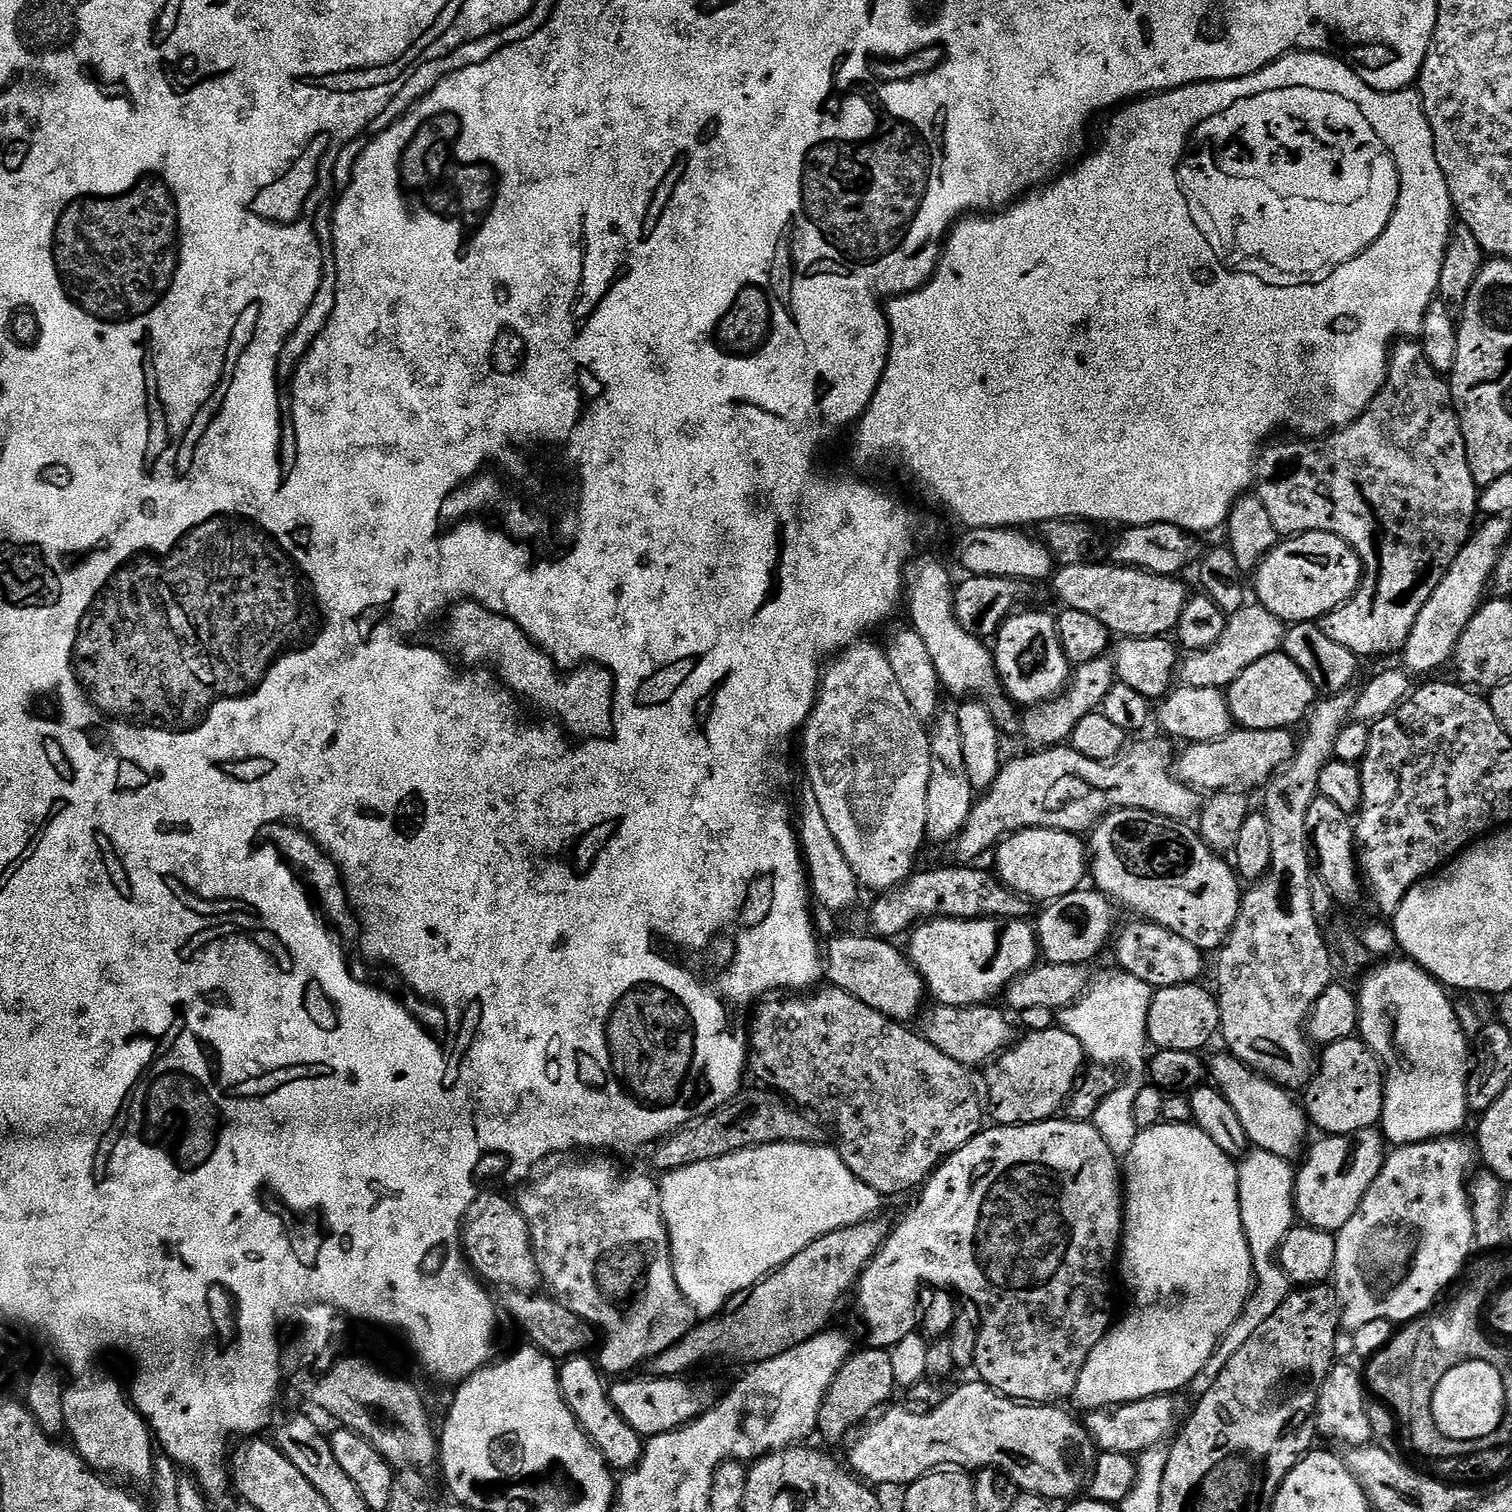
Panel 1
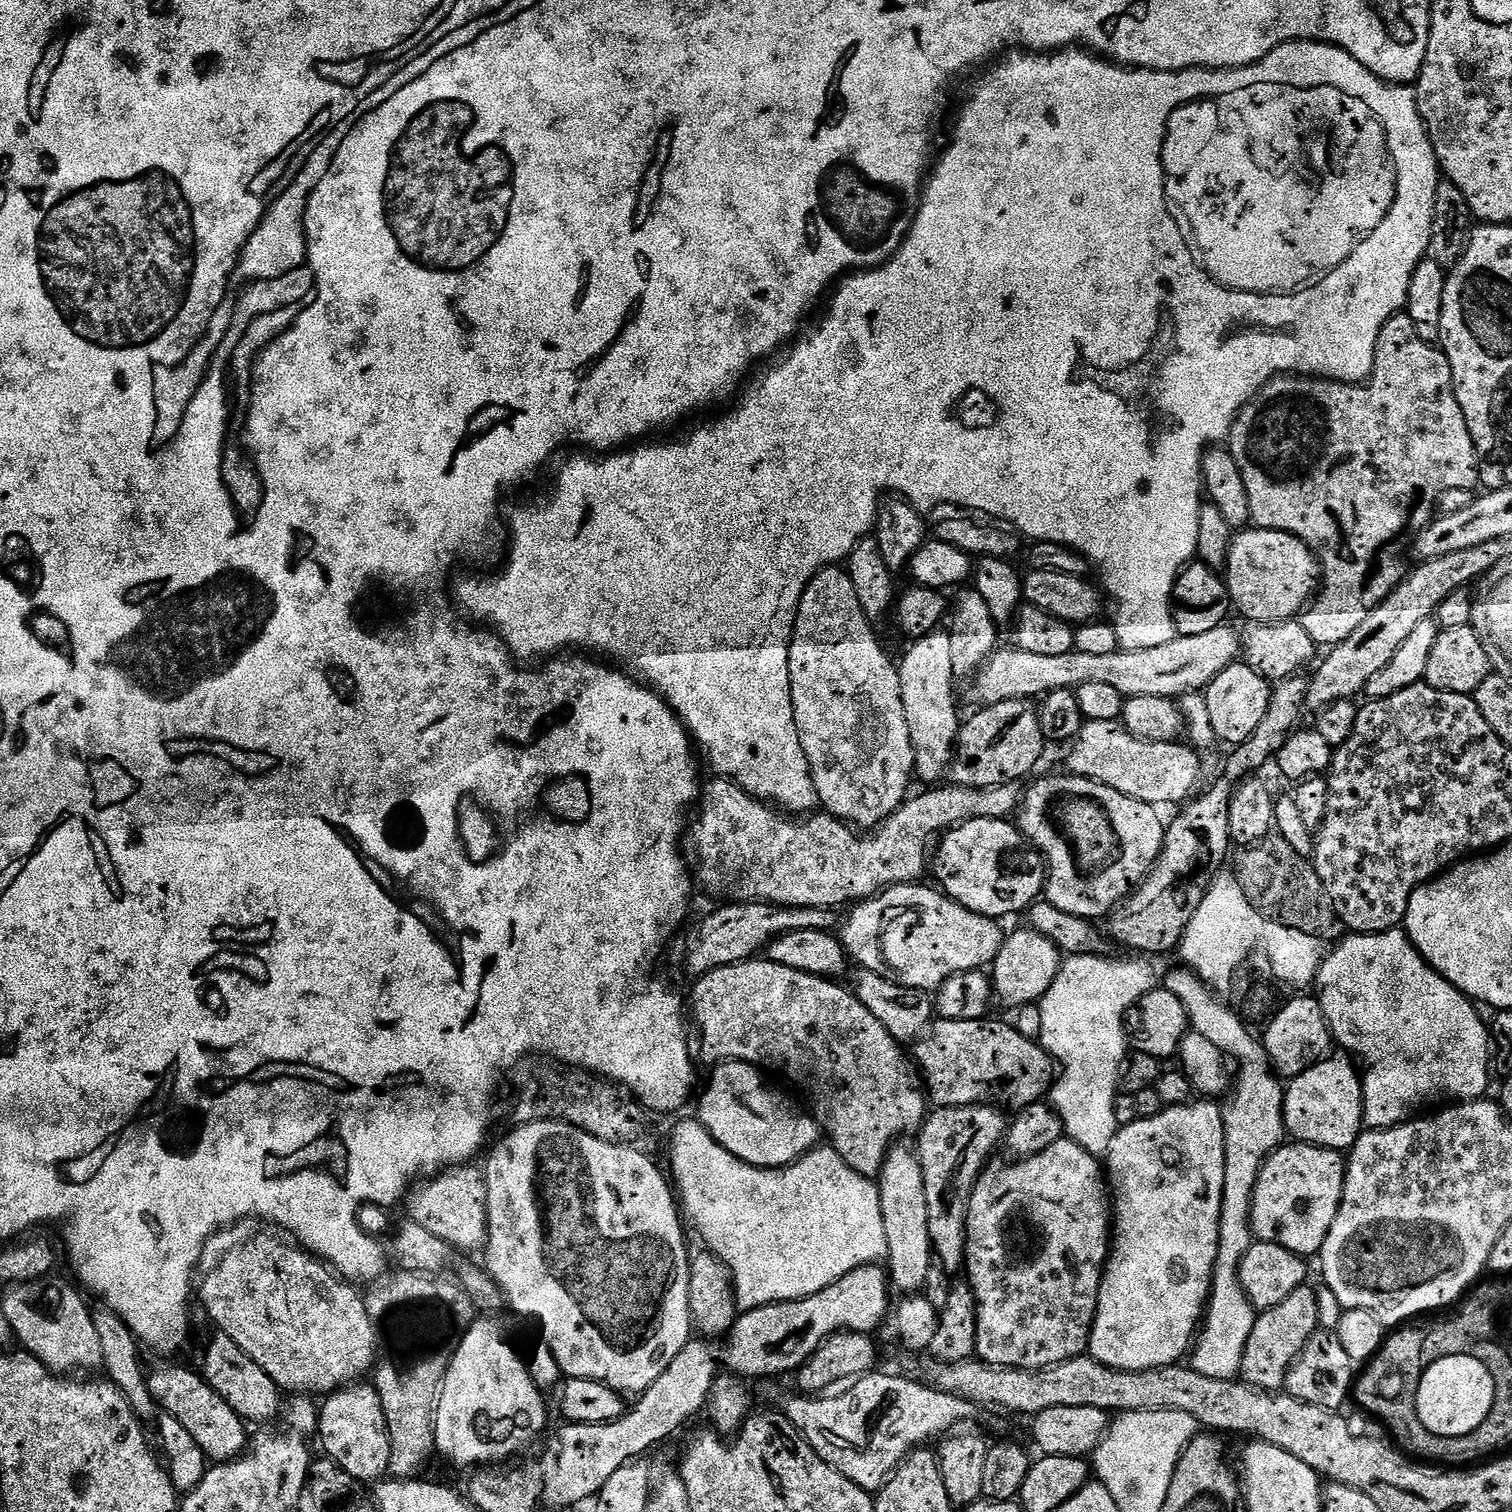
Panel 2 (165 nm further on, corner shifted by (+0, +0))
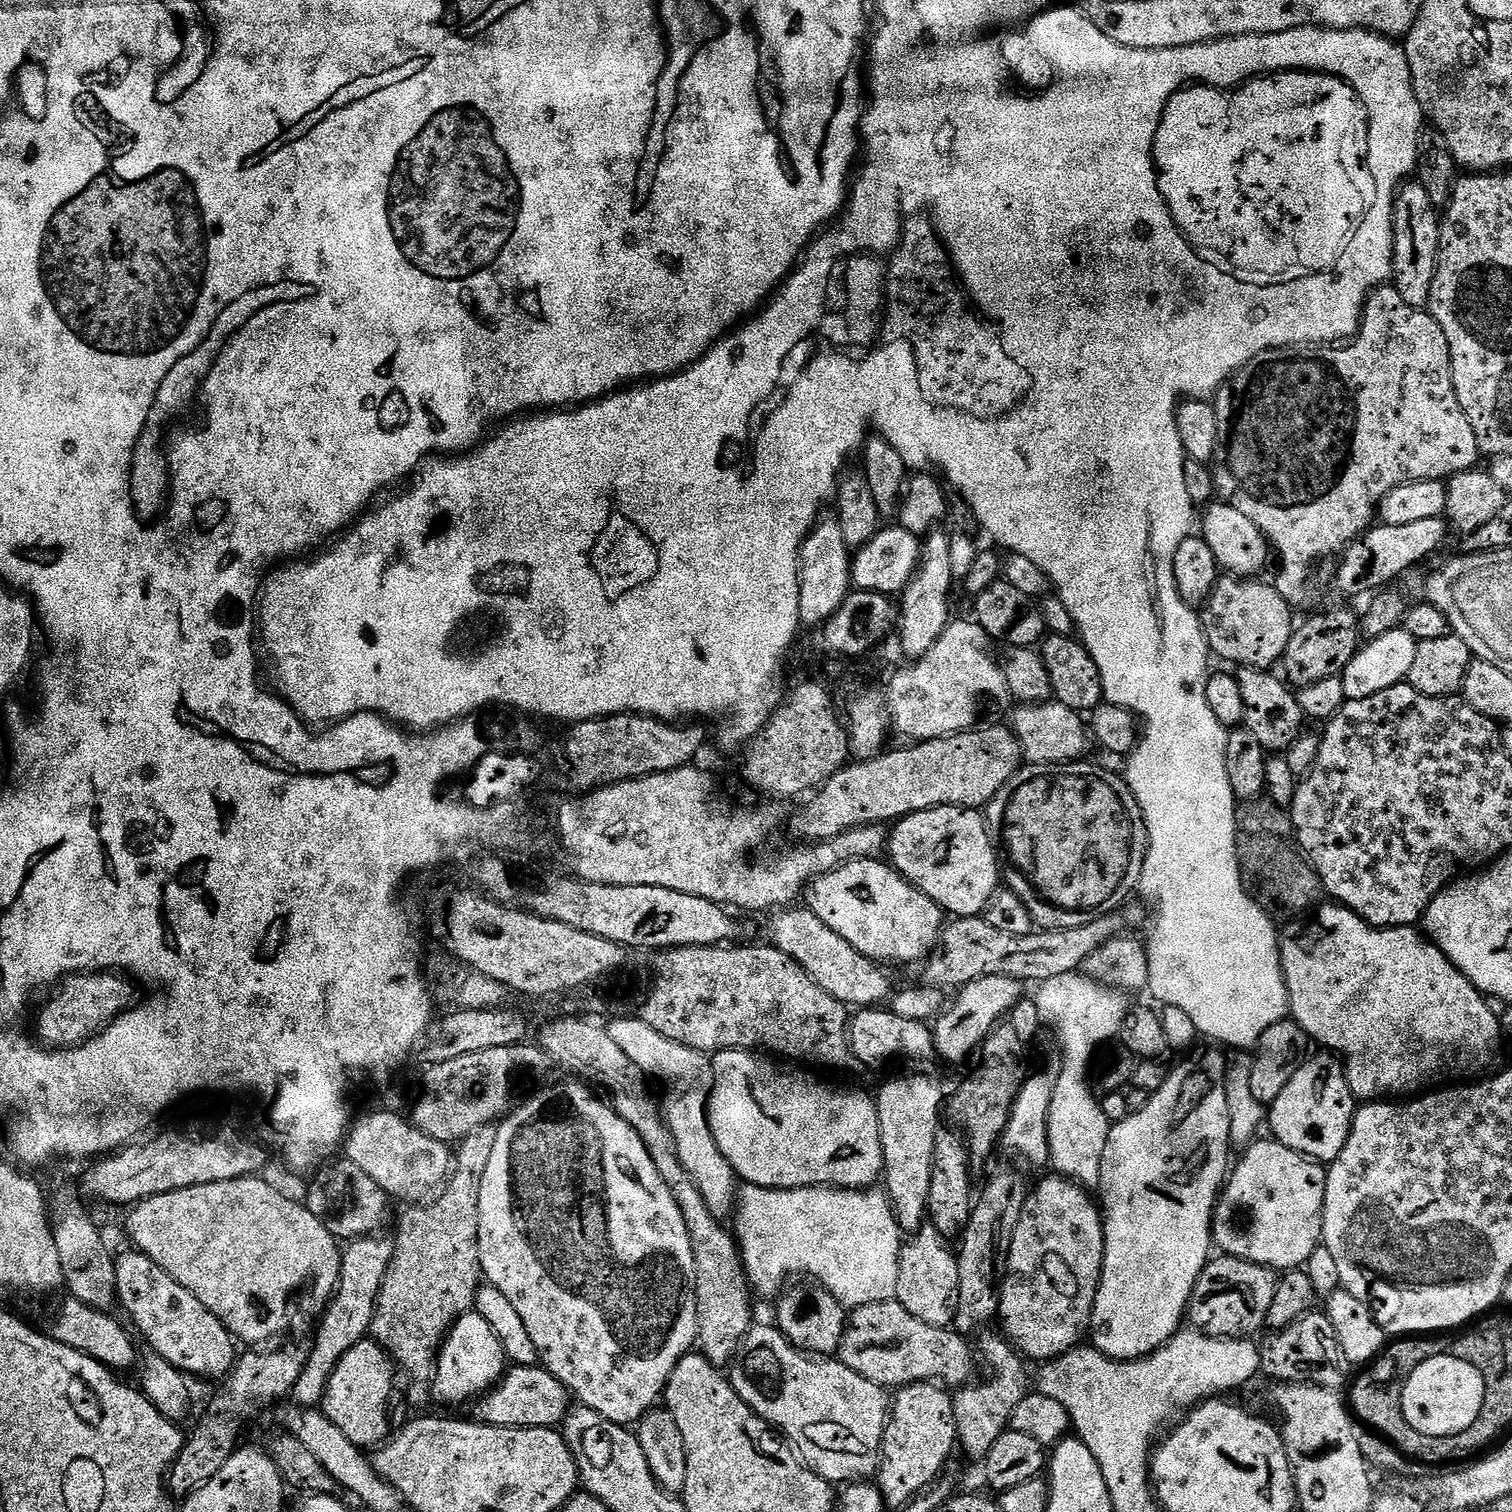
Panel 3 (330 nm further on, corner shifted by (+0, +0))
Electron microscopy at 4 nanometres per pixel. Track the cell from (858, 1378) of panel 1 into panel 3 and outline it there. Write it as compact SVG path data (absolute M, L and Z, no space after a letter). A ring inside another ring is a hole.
M815 1282L804 1283L808 1284L789 1283L787 1287L779 1293L778 1299L775 1301L775 1303L777 1302L776 1320L774 1319L775 1327L780 1329L782 1335L785 1336L798 1351L825 1358L831 1357L840 1351L840 1342L844 1337L846 1327L846 1309L843 1304L838 1302L838 1298L834 1298L834 1294L830 1294L826 1291L821 1284Z

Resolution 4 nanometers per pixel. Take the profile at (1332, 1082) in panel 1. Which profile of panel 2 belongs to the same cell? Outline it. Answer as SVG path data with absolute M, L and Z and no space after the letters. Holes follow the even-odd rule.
M1343 1050L1333 1051L1322 1062L1310 1066L1302 1074L1287 1081L1284 1094L1284 1127L1293 1141L1313 1144L1319 1148L1333 1148L1343 1153L1351 1150L1361 1132L1365 1131L1364 1122L1364 1082L1361 1073L1356 1073L1357 1061Z

